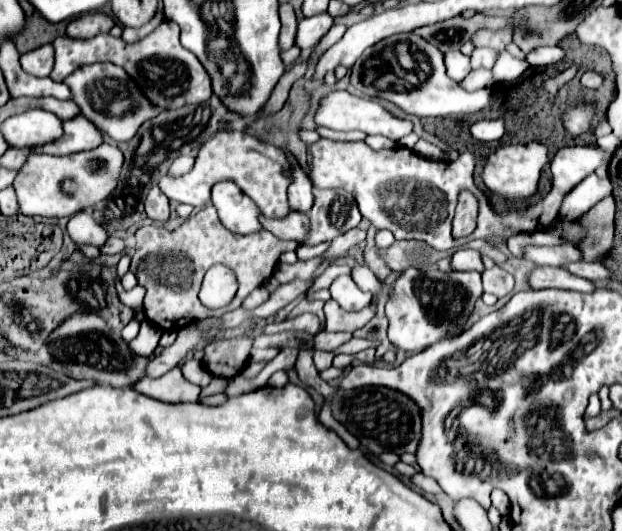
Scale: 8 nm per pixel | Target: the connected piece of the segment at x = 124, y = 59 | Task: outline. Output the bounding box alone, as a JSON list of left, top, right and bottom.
[50,19,212,111]

